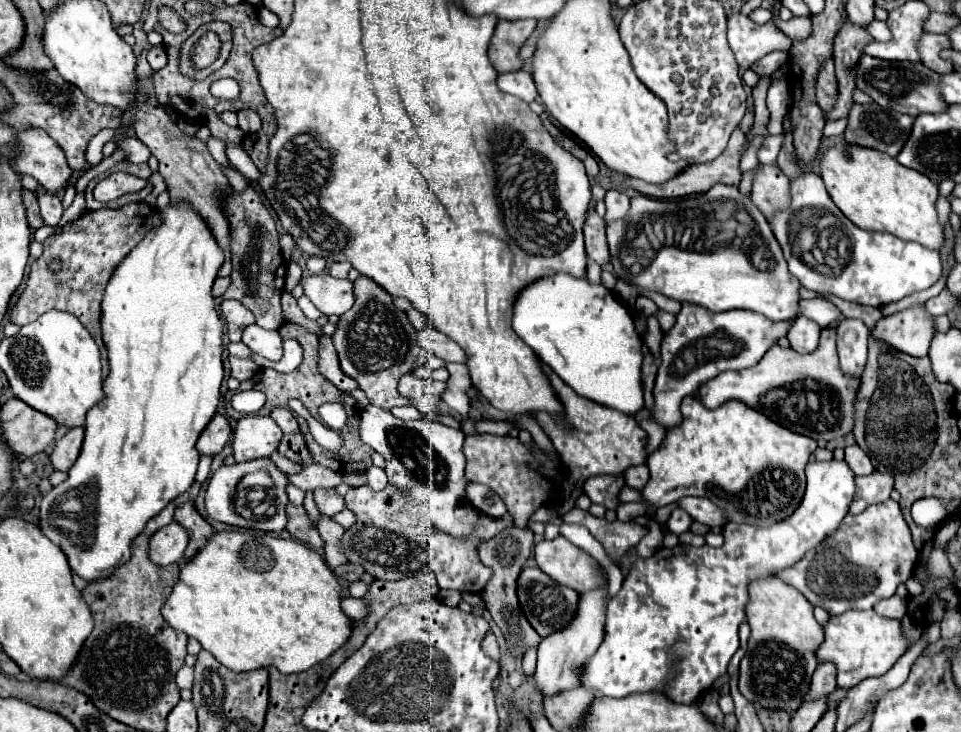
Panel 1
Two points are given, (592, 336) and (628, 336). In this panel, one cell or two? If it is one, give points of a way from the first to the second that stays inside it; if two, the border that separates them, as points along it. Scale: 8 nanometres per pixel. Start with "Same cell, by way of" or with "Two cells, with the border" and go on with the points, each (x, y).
Same cell, by way of (610, 334)

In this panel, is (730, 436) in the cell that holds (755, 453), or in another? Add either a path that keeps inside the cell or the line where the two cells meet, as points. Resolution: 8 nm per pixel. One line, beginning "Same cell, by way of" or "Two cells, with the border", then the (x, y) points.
Same cell, by way of (755, 443)

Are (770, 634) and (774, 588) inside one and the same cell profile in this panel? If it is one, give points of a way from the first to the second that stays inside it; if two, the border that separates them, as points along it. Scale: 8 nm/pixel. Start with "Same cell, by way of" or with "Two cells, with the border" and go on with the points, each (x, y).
Same cell, by way of (779, 612)

